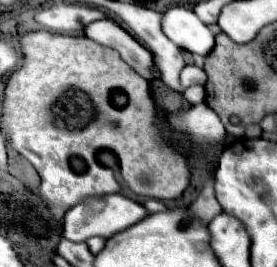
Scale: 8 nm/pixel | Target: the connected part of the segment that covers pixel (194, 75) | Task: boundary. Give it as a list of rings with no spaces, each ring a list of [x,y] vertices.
[[[186,66],[182,70],[182,86],[190,88],[194,84],[204,86],[206,84],[206,72],[202,68],[198,68],[198,66]]]

